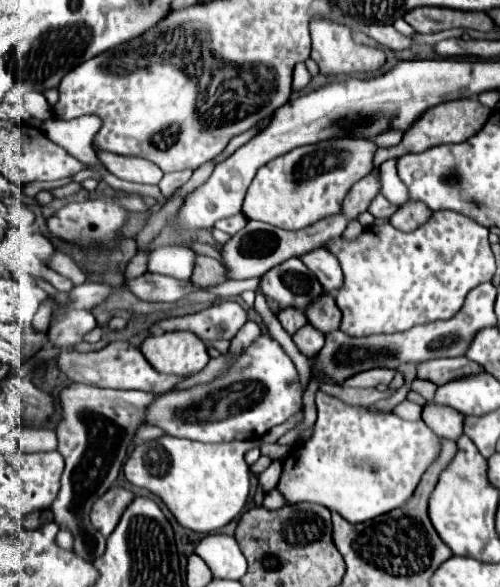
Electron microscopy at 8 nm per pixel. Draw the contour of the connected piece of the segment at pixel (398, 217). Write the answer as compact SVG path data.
M407 201L405 205L401 205L397 209L395 215L391 215L389 223L401 231L411 231L411 229L417 229L419 225L423 225L423 221L427 221L429 215L431 215L431 211L423 203Z

